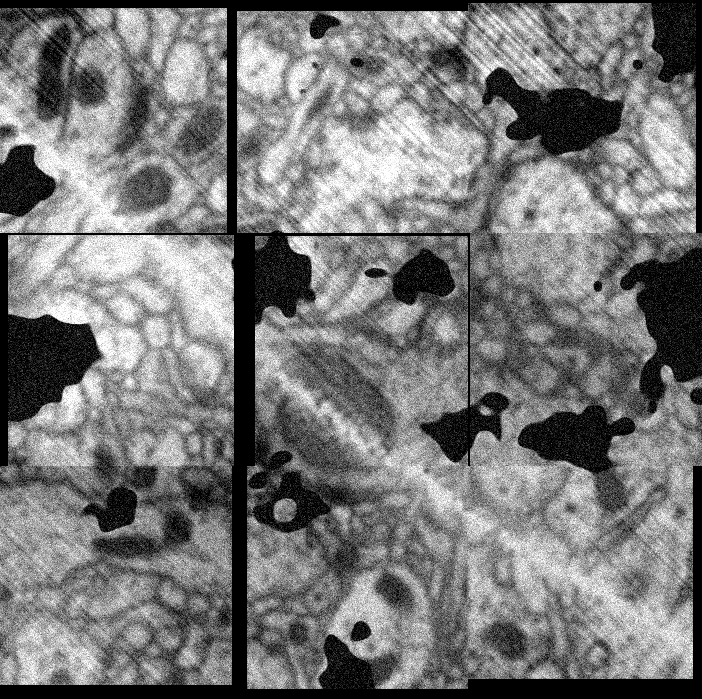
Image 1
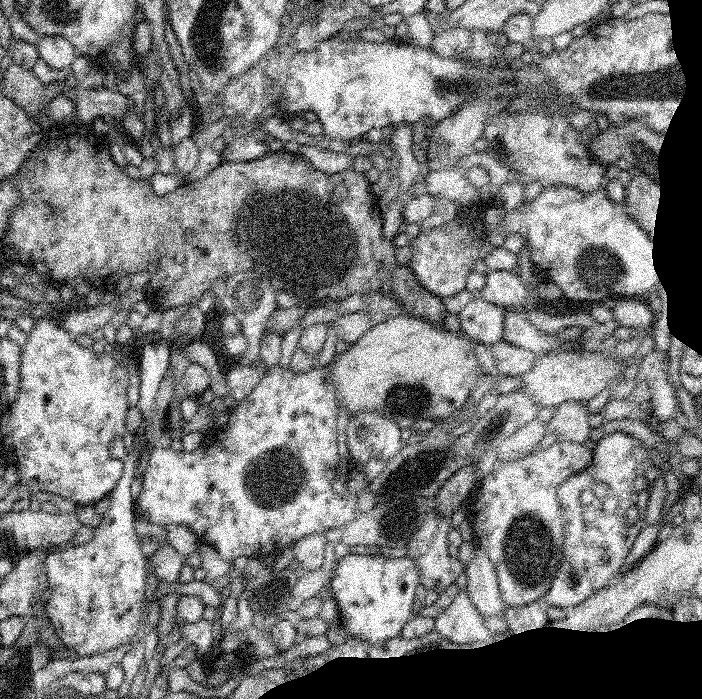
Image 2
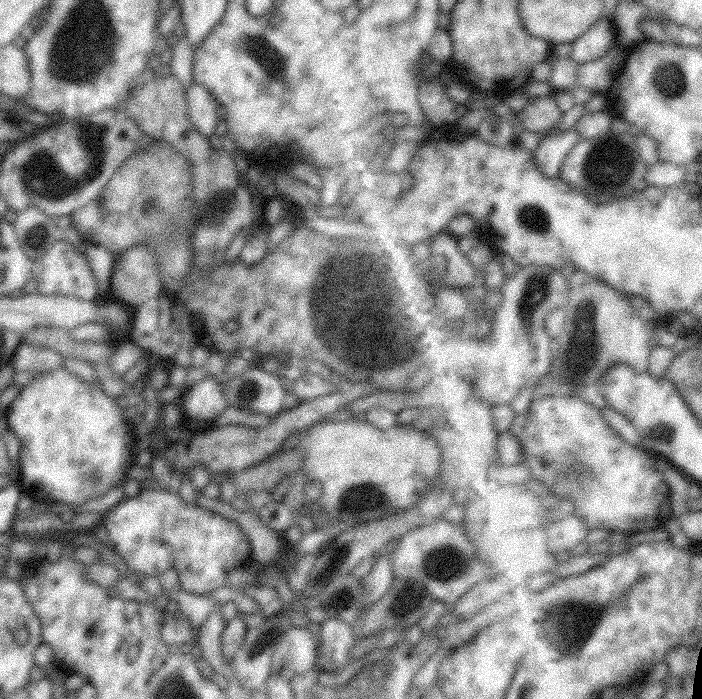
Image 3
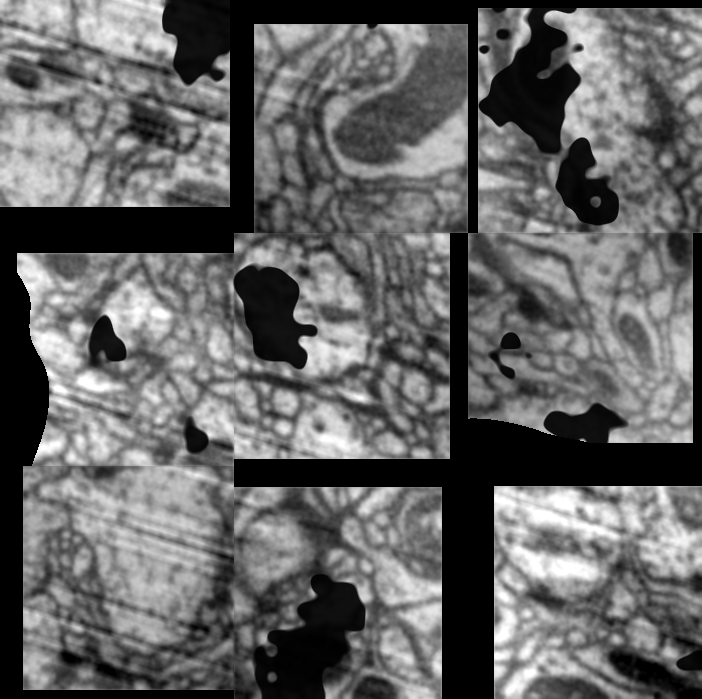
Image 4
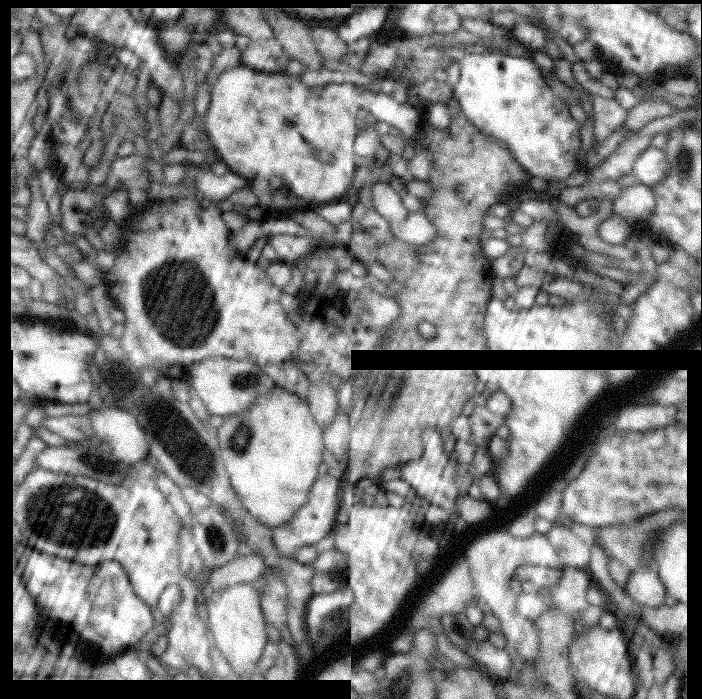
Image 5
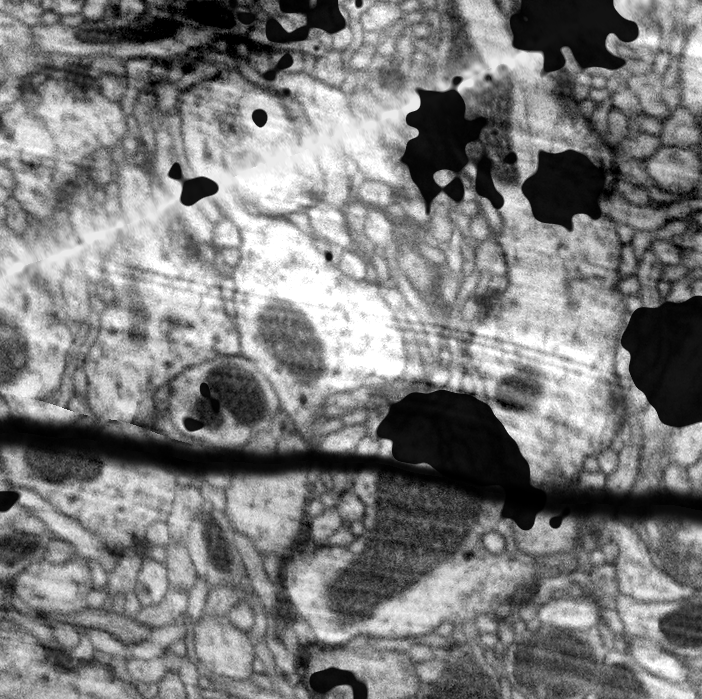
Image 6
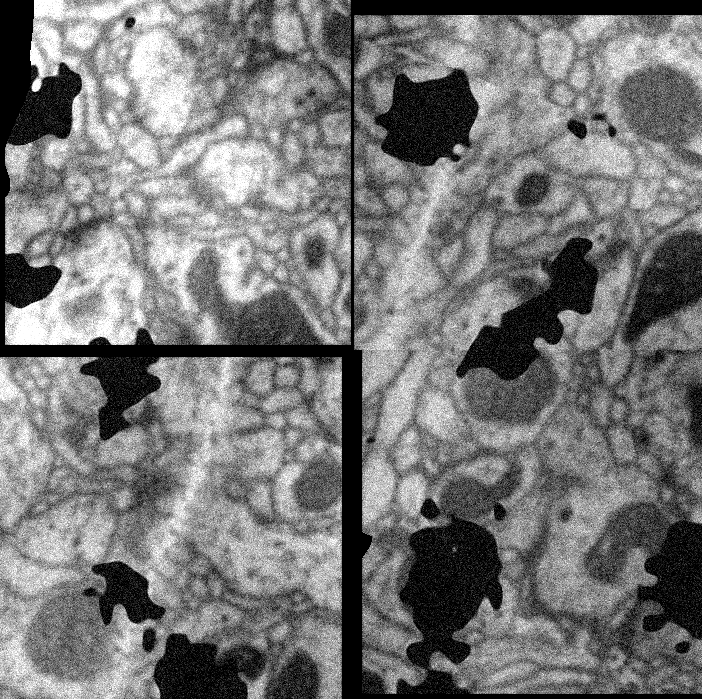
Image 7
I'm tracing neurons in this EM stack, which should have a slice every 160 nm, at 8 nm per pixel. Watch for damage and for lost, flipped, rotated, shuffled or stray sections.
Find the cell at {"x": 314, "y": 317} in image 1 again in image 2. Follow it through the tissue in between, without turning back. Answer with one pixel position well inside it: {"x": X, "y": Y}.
{"x": 241, "y": 381}

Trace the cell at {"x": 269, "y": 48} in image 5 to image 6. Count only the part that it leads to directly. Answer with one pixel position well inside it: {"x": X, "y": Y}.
{"x": 327, "y": 111}

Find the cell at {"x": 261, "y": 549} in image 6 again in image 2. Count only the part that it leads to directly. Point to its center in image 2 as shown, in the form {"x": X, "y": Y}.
{"x": 405, "y": 368}

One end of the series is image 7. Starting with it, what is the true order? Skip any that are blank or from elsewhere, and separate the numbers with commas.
7, 3, 1, 2, 5, 4, 6

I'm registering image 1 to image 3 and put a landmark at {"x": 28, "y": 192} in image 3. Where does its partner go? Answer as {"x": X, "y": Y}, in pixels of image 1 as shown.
{"x": 662, "y": 448}

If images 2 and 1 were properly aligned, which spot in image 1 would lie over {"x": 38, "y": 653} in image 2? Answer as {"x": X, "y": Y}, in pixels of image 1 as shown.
{"x": 588, "y": 15}

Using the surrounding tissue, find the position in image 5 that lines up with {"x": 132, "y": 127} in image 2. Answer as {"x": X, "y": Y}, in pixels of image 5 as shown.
{"x": 549, "y": 231}

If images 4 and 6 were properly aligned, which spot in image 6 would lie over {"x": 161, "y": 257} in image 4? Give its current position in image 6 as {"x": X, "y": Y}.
{"x": 68, "y": 54}

